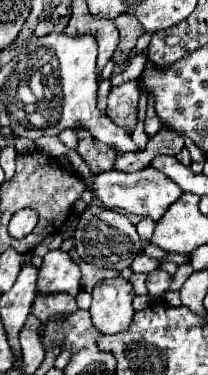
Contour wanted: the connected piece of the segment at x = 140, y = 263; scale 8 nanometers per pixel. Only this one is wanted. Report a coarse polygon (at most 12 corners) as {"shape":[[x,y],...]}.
{"shape":[[141,254],[131,262],[133,272],[149,274],[157,260]]}

